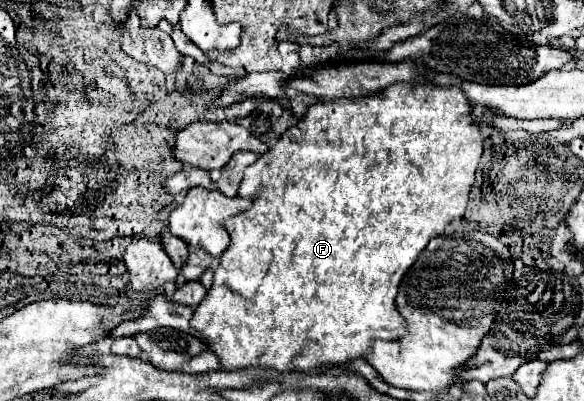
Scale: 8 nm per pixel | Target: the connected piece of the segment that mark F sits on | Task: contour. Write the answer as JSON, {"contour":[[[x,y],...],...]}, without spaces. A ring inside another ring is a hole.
{"contour":[[[411,81],[411,83],[395,83],[377,95],[363,97],[357,101],[335,99],[311,105],[295,127],[287,129],[287,133],[283,133],[283,137],[279,137],[279,141],[267,153],[259,155],[259,159],[245,169],[239,193],[247,193],[247,197],[253,199],[253,205],[247,211],[227,219],[225,227],[231,235],[231,245],[219,257],[213,285],[193,313],[191,325],[193,329],[203,333],[205,345],[213,349],[213,353],[219,357],[221,369],[235,371],[247,367],[263,367],[275,369],[279,373],[283,371],[311,373],[333,365],[341,367],[353,359],[367,357],[367,353],[371,353],[371,345],[377,339],[399,341],[399,337],[407,333],[407,321],[399,317],[395,305],[403,273],[407,273],[407,269],[415,263],[419,253],[427,247],[429,239],[441,235],[443,229],[455,217],[463,217],[467,207],[467,195],[471,191],[481,153],[483,153],[483,137],[481,131],[473,125],[471,105],[459,87],[435,87],[429,83]]]}

